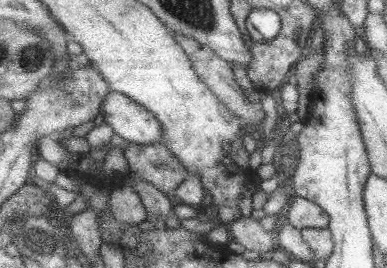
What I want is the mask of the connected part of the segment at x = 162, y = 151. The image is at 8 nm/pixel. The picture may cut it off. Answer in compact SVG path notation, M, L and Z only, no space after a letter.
M162 142L151 145L130 143L124 156L131 171L170 194L188 177L188 168Z

